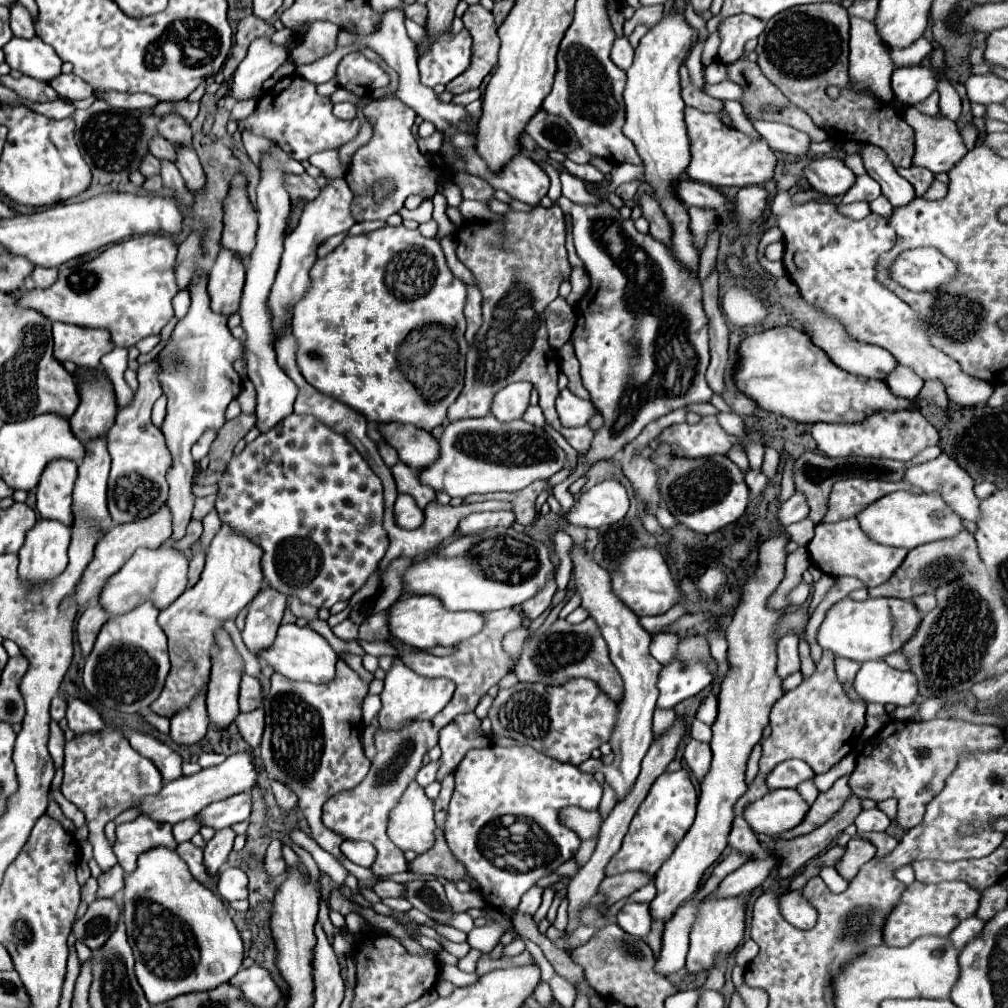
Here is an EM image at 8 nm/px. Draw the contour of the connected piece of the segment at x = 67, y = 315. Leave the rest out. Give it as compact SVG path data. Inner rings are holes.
M159 234L135 236L111 244L105 252L83 264L65 264L59 268L59 278L49 288L15 290L15 304L19 308L37 310L51 322L67 322L87 328L107 328L113 344L131 348L141 338L159 334L171 320L171 298L177 294L173 262L177 244Z

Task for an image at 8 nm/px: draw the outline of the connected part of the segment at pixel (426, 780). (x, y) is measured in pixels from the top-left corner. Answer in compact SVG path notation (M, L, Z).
M429 762L427 766L423 766L419 772L417 772L417 782L419 782L419 786L427 786L427 784L431 784L433 780L435 780L435 772L437 772L437 768L439 768L439 762Z

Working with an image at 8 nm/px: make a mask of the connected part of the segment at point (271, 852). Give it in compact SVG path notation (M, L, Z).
M273 840L267 848L267 854L265 854L265 860L263 860L263 870L271 876L271 878L277 878L285 872L287 864L281 856L281 842L279 840Z

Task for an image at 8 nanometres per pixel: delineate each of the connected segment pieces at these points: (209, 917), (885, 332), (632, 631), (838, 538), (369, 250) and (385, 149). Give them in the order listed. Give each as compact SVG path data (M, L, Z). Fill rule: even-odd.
M153 848L141 854L137 870L125 878L123 904L127 936L135 954L135 974L149 1004L167 1002L181 994L213 990L229 982L239 972L243 960L243 942L227 908L219 896L215 896L209 888L201 886L191 876L187 864L181 862L177 852L167 848Z
M779 192L773 198L771 210L779 216L777 224L783 232L785 270L797 284L805 302L835 318L851 340L881 346L919 378L939 380L951 402L959 406L977 406L989 400L993 386L963 374L953 358L935 350L917 324L915 312L877 280L877 262L895 244L895 230L889 226L887 218L869 214L863 220L851 220L837 210L835 202L813 200L791 204L787 192Z
M573 544L569 550L571 562L573 562L573 578L575 578L575 588L581 594L581 606L589 610L589 616L599 624L601 634L609 646L611 662L619 670L623 684L625 684L625 694L623 700L617 704L617 722L611 734L611 750L615 754L613 762L609 766L601 766L599 772L603 772L605 782L615 790L617 800L623 800L629 790L633 788L637 776L639 776L639 764L647 752L647 748L653 742L653 712L657 704L657 676L661 670L661 664L649 654L649 642L651 634L639 624L639 616L631 612L611 590L611 580L609 572L597 566L597 562L587 556L585 546Z
M847 518L847 520L835 522L835 524L817 524L815 538L809 542L807 550L809 550L811 562L821 572L825 572L833 578L837 578L837 576L859 578L867 588L887 582L907 556L907 550L903 550L903 548L891 548L891 546L871 542L863 534L863 530L859 530L859 522L855 518Z
M385 226L381 230L361 234L361 236L347 236L333 252L325 258L317 260L311 268L311 284L305 296L293 308L293 334L299 342L297 350L297 364L303 378L315 386L319 392L329 394L331 398L351 406L359 414L363 414L369 422L399 422L399 424L413 424L421 430L433 430L439 424L445 424L447 408L459 396L463 388L463 374L465 374L465 354L467 354L467 340L465 340L465 318L463 318L463 302L465 302L465 284L457 280L445 264L443 250L435 238L425 238L419 230L407 230L405 226ZM435 324L443 330L435 342L423 342L423 334L419 330L423 326Z
M397 98L371 100L363 108L363 114L371 122L375 134L367 146L361 146L353 154L351 166L347 170L347 184L353 190L351 216L355 218L355 222L387 220L391 214L395 214L403 208L403 202L411 194L417 194L421 198L433 198L433 194L437 192L437 174L433 170L433 164L419 150L415 136L411 134L411 126L413 126L417 114L409 106L403 106L403 102L399 102ZM385 176L395 182L397 190L391 196L391 200L377 204L371 200L371 186L377 178L385 178Z

